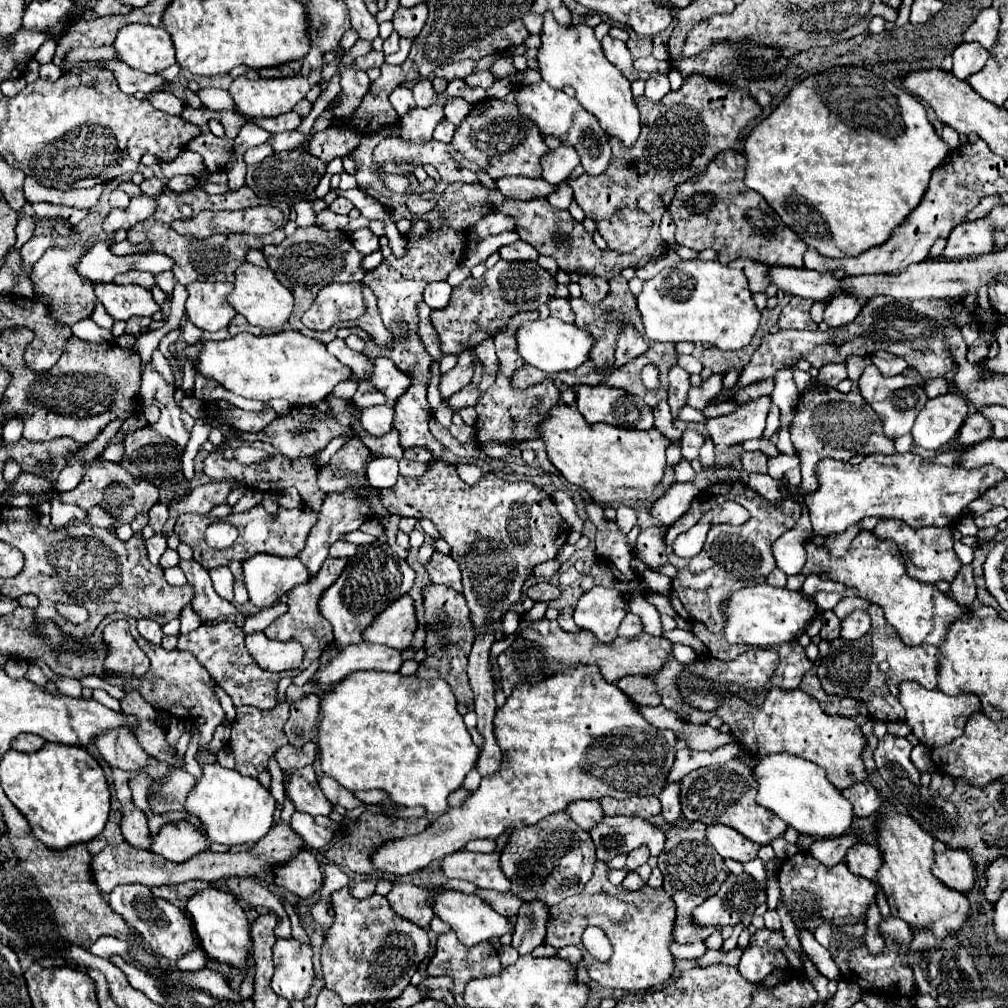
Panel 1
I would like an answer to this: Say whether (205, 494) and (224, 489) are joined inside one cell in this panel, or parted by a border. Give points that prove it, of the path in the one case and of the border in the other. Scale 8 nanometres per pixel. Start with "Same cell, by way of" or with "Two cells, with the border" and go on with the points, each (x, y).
Same cell, by way of (215, 486)

